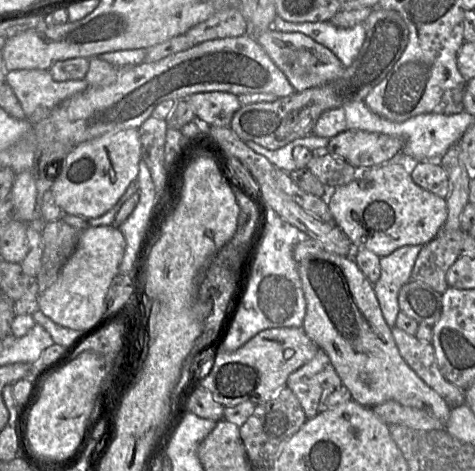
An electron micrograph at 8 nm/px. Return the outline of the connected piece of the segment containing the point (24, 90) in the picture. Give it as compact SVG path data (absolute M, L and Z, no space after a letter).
M48 70L8 71L6 83L17 96L26 118L37 125L67 98L86 90L86 79L55 81Z

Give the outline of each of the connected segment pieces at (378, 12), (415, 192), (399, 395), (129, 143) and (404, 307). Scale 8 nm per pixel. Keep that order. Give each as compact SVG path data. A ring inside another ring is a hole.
M373 8L364 21L366 38L354 62L346 67L342 77L332 82L279 97L274 102L242 105L234 113L229 128L244 142L252 141L269 149L279 149L295 139L312 134L321 114L356 100L364 100L368 93L391 71L403 54L409 31L402 17L393 10Z
M401 154L386 163L359 169L355 179L328 190L326 200L334 224L345 233L355 247L365 247L379 257L390 255L405 245L427 244L438 235L448 216L446 199L417 185L410 175L409 165Z
M325 249L298 262L306 300L303 330L329 356L333 367L357 403L374 407L387 401L425 410L444 426L451 408L400 355L382 314L373 284L354 259Z
M138 129L110 132L84 141L66 156L62 171L50 188L63 213L96 218L109 211L139 172L141 143Z
M410 280L404 284L398 295L400 311L418 323L433 327L441 317L442 294L429 285Z

